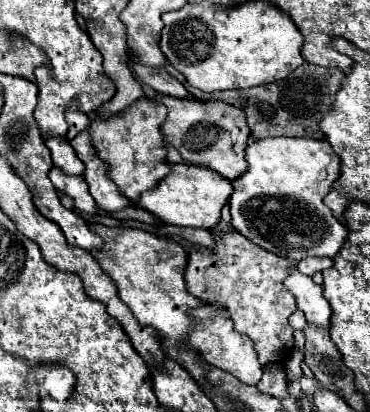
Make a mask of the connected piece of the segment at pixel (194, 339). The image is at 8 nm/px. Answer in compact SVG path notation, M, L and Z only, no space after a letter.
M209 304L205 308L193 310L193 316L199 318L199 322L191 330L191 334L189 334L191 346L199 348L199 352L203 354L203 358L211 366L217 366L217 368L233 374L243 384L257 384L259 378L261 378L261 374L263 374L263 366L257 360L257 354L253 350L253 342L245 334L239 334L233 328L233 322L231 322L227 310L223 306L219 306L219 304L213 304L213 306Z

